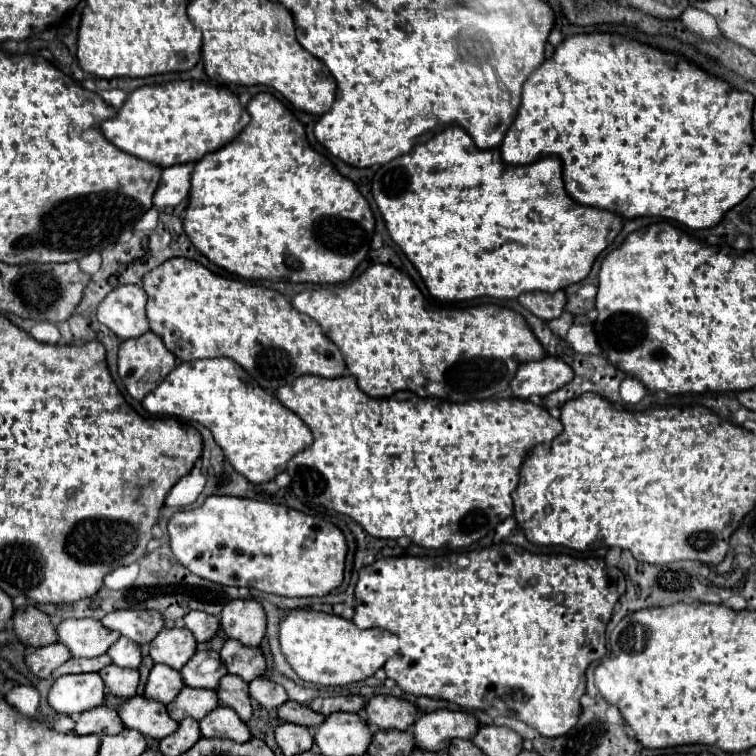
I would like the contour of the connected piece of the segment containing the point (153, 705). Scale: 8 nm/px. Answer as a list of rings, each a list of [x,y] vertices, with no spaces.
[[[128,697],[118,707],[118,715],[128,729],[140,731],[144,737],[164,739],[176,731],[176,721],[168,717],[168,711],[158,701],[148,701],[146,697]]]

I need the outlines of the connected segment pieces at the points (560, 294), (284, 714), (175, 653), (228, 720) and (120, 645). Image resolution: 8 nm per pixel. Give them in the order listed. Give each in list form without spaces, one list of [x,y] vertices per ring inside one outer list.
[[[556,291],[556,293],[522,293],[518,297],[518,303],[528,309],[532,315],[536,315],[542,321],[552,321],[556,317],[560,317],[564,313],[564,305],[566,305],[566,295],[564,291]]]
[[[286,701],[284,705],[280,705],[276,709],[276,713],[278,713],[278,717],[282,721],[296,723],[296,725],[304,725],[308,729],[314,729],[316,725],[320,725],[324,721],[324,715],[312,713],[312,709],[308,709],[306,705],[294,703],[294,701]]]
[[[164,627],[150,643],[152,661],[170,665],[172,669],[180,669],[188,661],[188,657],[192,657],[194,651],[196,651],[196,641],[186,627],[184,629]]]
[[[218,705],[200,721],[200,731],[202,731],[202,737],[222,737],[238,743],[244,743],[252,737],[246,723],[242,723],[236,717],[236,711],[224,705]]]
[[[120,637],[106,653],[112,659],[112,663],[118,665],[118,667],[136,669],[140,665],[140,661],[142,661],[140,647],[136,643],[132,643],[132,641],[128,641],[126,637]]]

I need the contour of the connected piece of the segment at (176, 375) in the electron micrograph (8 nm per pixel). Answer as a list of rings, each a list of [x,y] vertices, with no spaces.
[[[224,357],[180,363],[144,397],[142,407],[156,417],[166,415],[208,427],[232,467],[254,485],[272,481],[296,453],[312,445],[312,433],[304,421]]]

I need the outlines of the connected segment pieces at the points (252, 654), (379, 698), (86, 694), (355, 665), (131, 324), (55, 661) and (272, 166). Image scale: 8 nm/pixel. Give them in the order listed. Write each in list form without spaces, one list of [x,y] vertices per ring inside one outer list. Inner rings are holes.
[[[228,639],[224,643],[220,657],[222,657],[222,663],[228,669],[228,673],[238,675],[246,683],[260,677],[266,669],[266,661],[258,647],[252,649],[252,647],[240,645],[238,641],[232,641],[232,639]]]
[[[376,695],[364,705],[366,723],[378,729],[406,731],[408,727],[412,727],[416,713],[418,709],[412,703],[390,695]]]
[[[84,673],[84,675],[64,675],[54,679],[48,705],[52,711],[60,715],[74,715],[84,713],[102,705],[104,699],[104,683],[98,673]]]
[[[312,609],[290,611],[278,627],[280,649],[296,675],[324,687],[348,685],[372,677],[398,651],[400,641],[386,629],[360,629],[352,621]]]
[[[120,285],[108,293],[98,305],[96,319],[112,329],[120,341],[140,337],[148,331],[148,321],[144,313],[146,293],[138,285]]]
[[[52,643],[52,645],[38,647],[38,649],[28,649],[24,663],[36,677],[48,679],[52,671],[68,659],[70,659],[68,649],[64,649],[64,645],[60,643]]]
[[[260,93],[258,97],[254,97],[252,103],[248,105],[248,113],[250,113],[250,123],[244,127],[244,131],[234,141],[230,141],[222,149],[202,157],[194,165],[190,199],[188,199],[188,207],[186,207],[186,215],[184,215],[184,231],[186,231],[188,239],[212,263],[234,273],[240,279],[250,281],[282,281],[284,279],[284,281],[292,281],[292,283],[318,283],[318,285],[334,285],[334,283],[348,281],[352,277],[354,269],[358,267],[358,263],[364,261],[364,257],[370,249],[370,239],[374,235],[374,217],[372,217],[372,209],[370,209],[368,201],[362,197],[362,193],[356,189],[356,185],[350,179],[342,177],[324,155],[316,153],[308,145],[304,125],[274,95]]]

